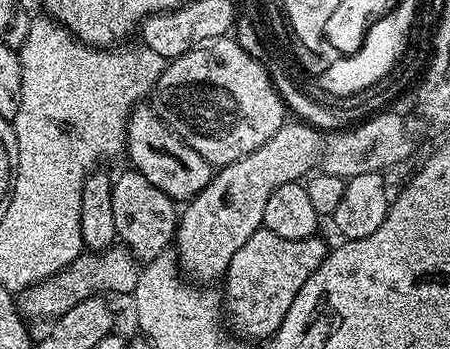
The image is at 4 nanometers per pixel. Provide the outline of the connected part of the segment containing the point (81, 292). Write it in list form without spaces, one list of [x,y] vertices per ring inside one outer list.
[[[118,243],[102,251],[84,251],[72,265],[68,265],[60,273],[47,277],[18,294],[19,311],[27,319],[32,319],[31,317],[54,319],[65,315],[69,307],[77,307],[81,299],[89,299],[96,295],[112,295],[111,293],[134,294],[140,268],[140,262],[135,260],[134,255]]]

